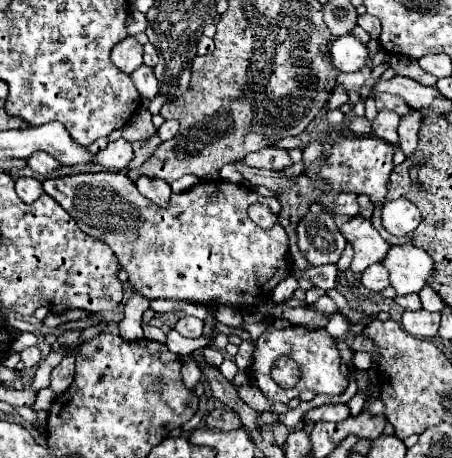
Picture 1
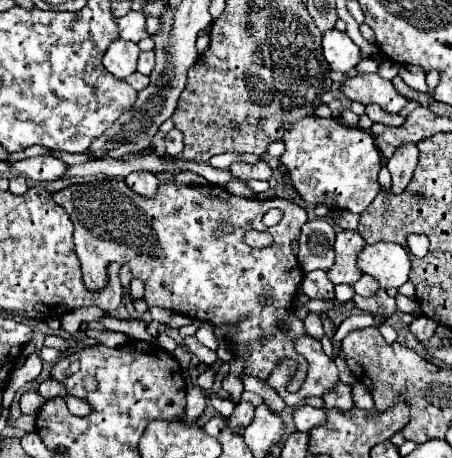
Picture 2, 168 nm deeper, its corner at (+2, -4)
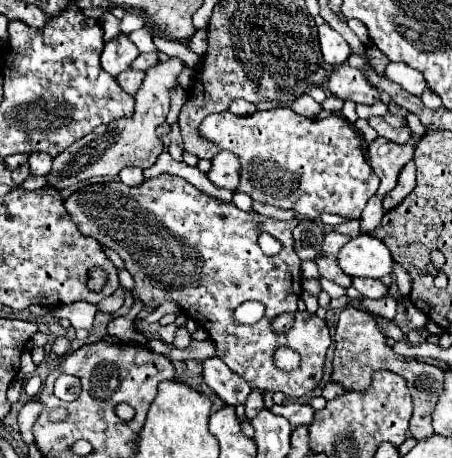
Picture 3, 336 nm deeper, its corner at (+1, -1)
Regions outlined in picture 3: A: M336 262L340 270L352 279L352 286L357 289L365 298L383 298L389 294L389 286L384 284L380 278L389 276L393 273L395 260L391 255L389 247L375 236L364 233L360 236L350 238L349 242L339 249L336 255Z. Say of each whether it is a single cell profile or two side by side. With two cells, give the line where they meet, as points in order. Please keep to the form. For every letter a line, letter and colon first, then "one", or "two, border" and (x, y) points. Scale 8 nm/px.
A: two, border (352, 279), (356, 276), (368, 276), (379, 279)

